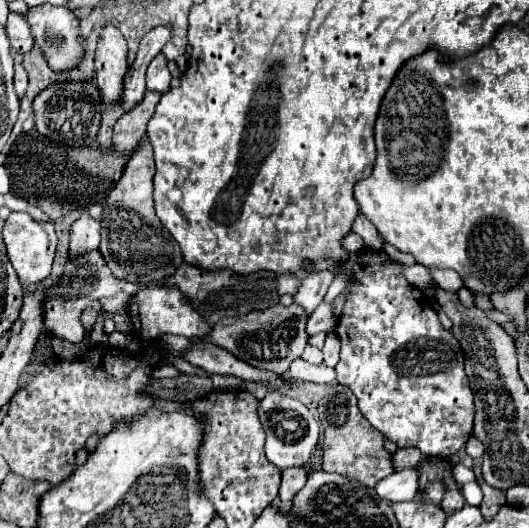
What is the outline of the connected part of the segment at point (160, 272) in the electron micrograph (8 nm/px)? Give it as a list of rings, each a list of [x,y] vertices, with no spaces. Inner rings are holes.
[[[140,139],[138,147],[128,157],[128,163],[122,171],[116,187],[106,195],[104,211],[100,217],[102,223],[102,241],[100,251],[106,257],[110,269],[114,269],[116,277],[126,277],[128,281],[158,281],[158,277],[166,277],[166,273],[174,273],[174,269],[182,263],[182,251],[172,239],[166,235],[164,225],[154,213],[152,201],[152,177],[154,177],[154,159],[152,145],[148,139]],[[132,271],[148,277],[132,277]]]

